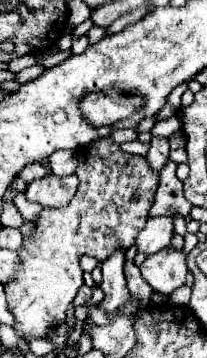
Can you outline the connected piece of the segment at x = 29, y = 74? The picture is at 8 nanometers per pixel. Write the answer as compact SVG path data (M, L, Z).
M32 66L32 68L24 68L24 70L20 70L18 74L16 74L16 82L18 84L26 84L26 82L30 82L30 80L34 80L34 78L38 78L40 74L44 72L44 68L42 66Z

